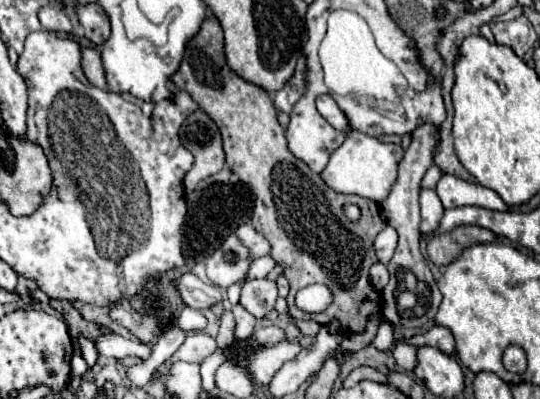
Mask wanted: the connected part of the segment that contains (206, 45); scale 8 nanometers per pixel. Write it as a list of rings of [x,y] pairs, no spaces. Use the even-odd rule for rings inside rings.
[[[207,19],[199,35],[193,37],[193,67],[189,47],[179,71],[171,79],[177,89],[187,91],[217,123],[231,171],[255,193],[253,227],[269,241],[269,255],[283,267],[283,275],[291,285],[287,297],[289,313],[297,319],[313,319],[321,325],[329,325],[331,319],[337,319],[343,333],[363,333],[367,319],[375,313],[381,315],[379,293],[369,281],[369,267],[377,263],[373,241],[385,227],[377,203],[365,197],[335,193],[287,149],[285,131],[277,121],[269,93],[229,69],[223,51],[223,31],[217,19]],[[347,203],[361,209],[363,223],[353,223],[345,217],[343,207]],[[313,283],[323,283],[333,293],[331,305],[321,313],[305,313],[295,305],[295,293]]]

